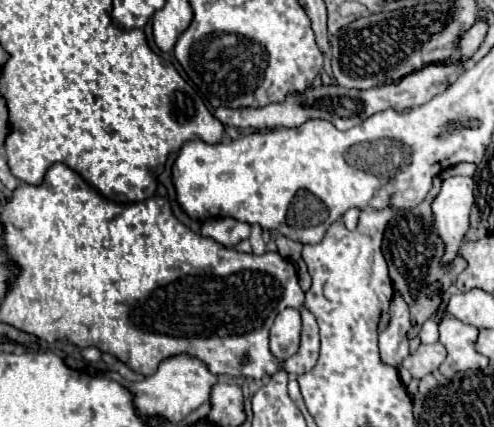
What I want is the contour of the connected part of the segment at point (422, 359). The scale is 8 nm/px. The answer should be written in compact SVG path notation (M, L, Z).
M436 342L436 344L430 344L430 346L426 346L426 344L420 344L418 346L418 350L408 358L408 366L410 366L410 372L412 372L412 376L414 378L424 378L426 374L430 374L430 372L434 372L434 354L436 354L436 370L438 370L438 366L444 362L444 358L446 358L446 350L444 350L444 346L440 344L440 342Z

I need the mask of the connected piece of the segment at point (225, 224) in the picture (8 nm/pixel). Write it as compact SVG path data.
M210 218L202 224L200 234L216 240L224 248L234 248L240 240L250 236L250 224L238 222L234 218Z

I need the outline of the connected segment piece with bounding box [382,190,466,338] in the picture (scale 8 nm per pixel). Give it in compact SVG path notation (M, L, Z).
M432 190L424 198L422 204L410 210L398 210L398 214L388 222L382 252L390 268L390 276L394 282L394 288L400 292L400 296L410 306L410 318L412 328L408 332L410 338L414 338L420 332L420 326L436 314L444 290L456 280L456 276L466 268L466 260L458 254L450 264L442 262L442 256L446 252L446 244L442 244L442 236L438 236L434 228L434 214L430 210L434 196Z

